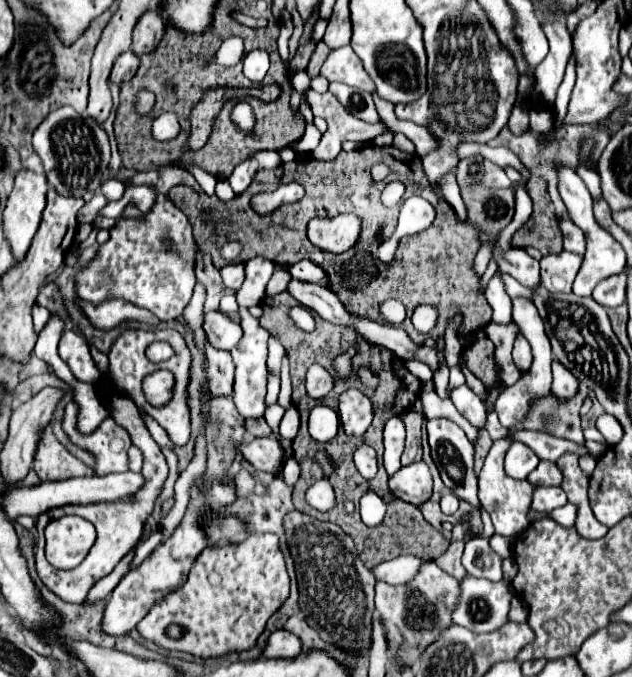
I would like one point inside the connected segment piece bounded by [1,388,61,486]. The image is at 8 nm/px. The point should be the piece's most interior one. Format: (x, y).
(27, 421)

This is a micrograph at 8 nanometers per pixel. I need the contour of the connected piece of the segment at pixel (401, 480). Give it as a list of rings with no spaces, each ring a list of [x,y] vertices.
[[[413,462],[409,466],[403,466],[389,478],[389,488],[397,498],[419,506],[431,496],[431,472],[425,462]]]

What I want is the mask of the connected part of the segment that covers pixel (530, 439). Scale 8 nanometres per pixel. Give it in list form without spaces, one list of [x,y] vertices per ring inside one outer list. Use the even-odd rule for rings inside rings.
[[[519,430],[517,434],[509,434],[511,440],[521,440],[523,444],[527,444],[539,458],[543,460],[559,460],[559,456],[571,452],[575,456],[591,456],[589,448],[585,444],[577,444],[573,440],[565,440],[565,438],[557,438],[557,436],[549,436],[549,434],[541,434],[541,432],[531,432],[531,430]]]

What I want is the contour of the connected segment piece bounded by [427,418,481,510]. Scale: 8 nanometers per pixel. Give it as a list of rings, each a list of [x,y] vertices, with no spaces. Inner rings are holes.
[[[445,418],[427,420],[427,434],[429,434],[429,446],[431,446],[431,458],[437,464],[441,472],[443,484],[461,500],[469,502],[473,508],[481,510],[481,502],[477,498],[477,474],[475,474],[475,446],[469,442],[469,438],[463,434],[463,430]]]

